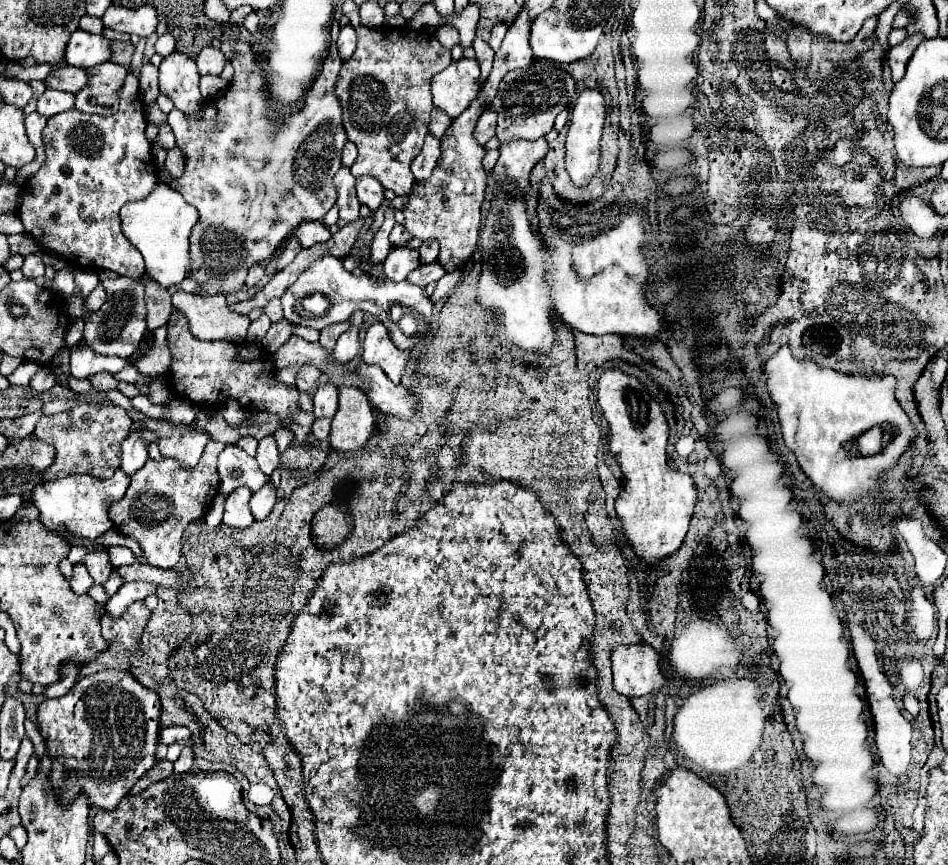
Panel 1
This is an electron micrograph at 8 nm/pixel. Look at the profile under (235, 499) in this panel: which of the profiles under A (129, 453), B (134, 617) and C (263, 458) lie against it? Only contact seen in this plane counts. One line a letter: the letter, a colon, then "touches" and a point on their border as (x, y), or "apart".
A: apart
B: apart
C: apart

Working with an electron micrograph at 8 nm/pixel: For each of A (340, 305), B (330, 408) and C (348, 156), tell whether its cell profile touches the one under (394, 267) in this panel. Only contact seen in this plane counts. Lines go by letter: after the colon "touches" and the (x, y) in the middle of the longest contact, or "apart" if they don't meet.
A: touches (395, 281)
B: apart
C: apart

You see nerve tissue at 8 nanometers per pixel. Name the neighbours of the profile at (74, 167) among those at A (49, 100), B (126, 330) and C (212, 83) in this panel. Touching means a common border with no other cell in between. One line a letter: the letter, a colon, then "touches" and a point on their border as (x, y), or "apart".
A: touches (60, 112)
B: touches (130, 276)
C: apart

